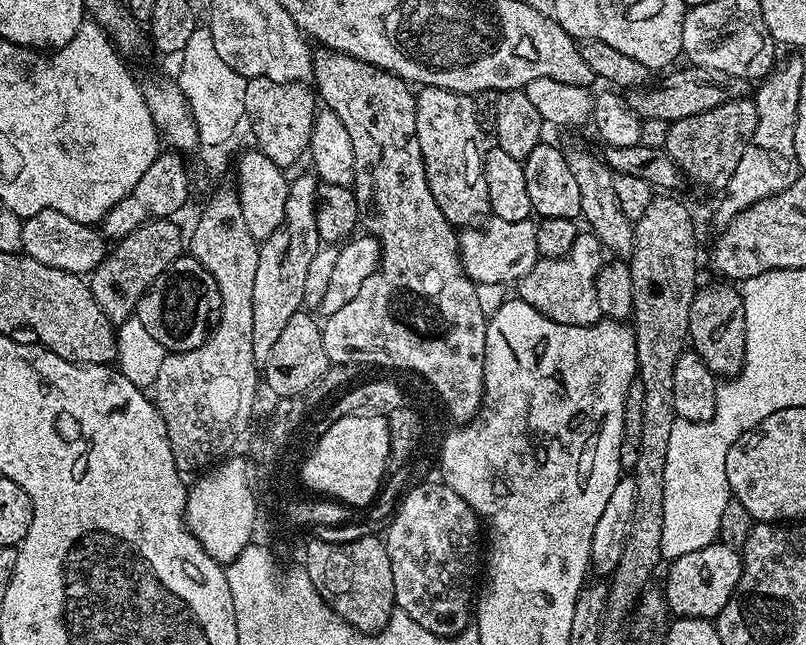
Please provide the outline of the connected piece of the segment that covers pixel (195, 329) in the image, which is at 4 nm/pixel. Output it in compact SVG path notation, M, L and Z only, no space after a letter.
M181 254L144 291L134 316L168 352L189 352L206 342L221 314L222 294L218 290L218 282L214 282L214 274L210 274L210 270L206 270L206 266L192 255Z

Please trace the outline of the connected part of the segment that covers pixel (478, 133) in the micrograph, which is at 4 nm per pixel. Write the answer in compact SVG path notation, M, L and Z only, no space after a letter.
M427 86L421 87L415 97L418 150L422 150L426 182L430 182L430 194L434 194L438 210L453 226L472 226L483 221L490 209L484 173L484 132L480 129L482 112L477 101L467 92Z

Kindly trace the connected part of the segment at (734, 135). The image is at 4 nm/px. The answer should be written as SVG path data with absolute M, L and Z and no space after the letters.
M755 99L722 102L722 106L714 106L712 110L671 121L663 149L681 173L689 172L698 183L719 189L734 174L734 166L738 166L750 138L754 138L754 126L758 126Z

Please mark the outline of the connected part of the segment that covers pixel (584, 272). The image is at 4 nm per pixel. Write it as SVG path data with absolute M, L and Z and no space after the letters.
M590 230L577 231L574 246L564 256L541 258L518 282L519 299L526 301L534 310L559 324L597 324L602 319L598 306L598 293L594 282L606 249Z

